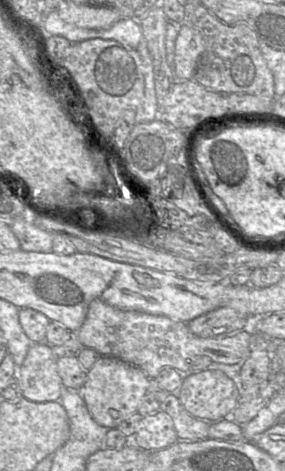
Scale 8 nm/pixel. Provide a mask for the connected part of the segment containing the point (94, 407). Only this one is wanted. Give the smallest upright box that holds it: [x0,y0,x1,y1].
[79,357,149,429]

